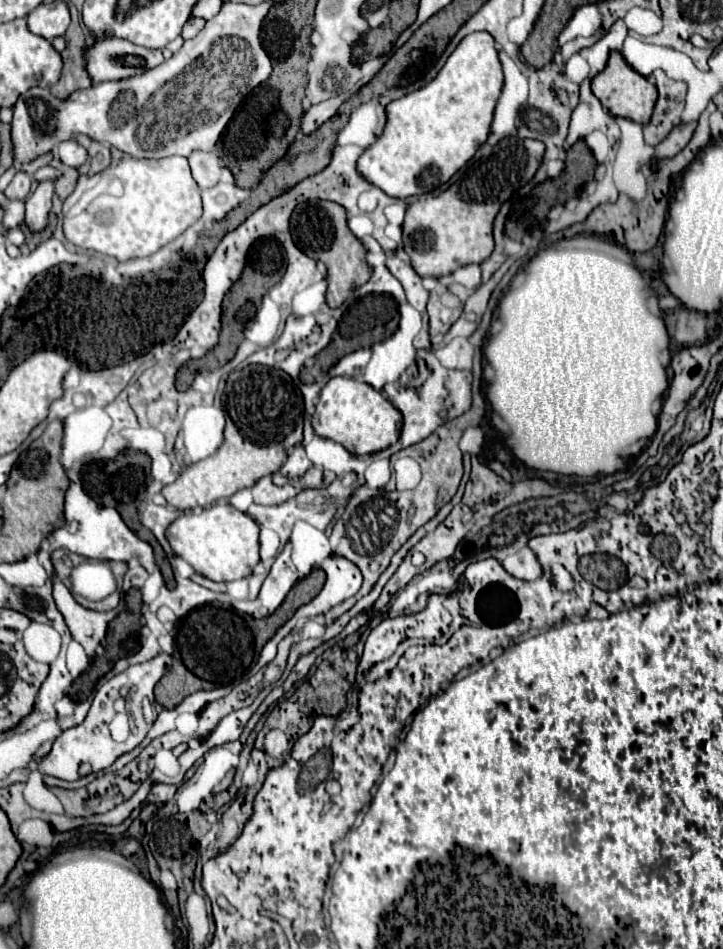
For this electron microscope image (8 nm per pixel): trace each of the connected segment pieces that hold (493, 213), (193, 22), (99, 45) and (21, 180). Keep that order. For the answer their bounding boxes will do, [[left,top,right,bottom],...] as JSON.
[[403,137,545,277],[181,19,203,39],[85,37,165,83],[3,173,31,201]]

